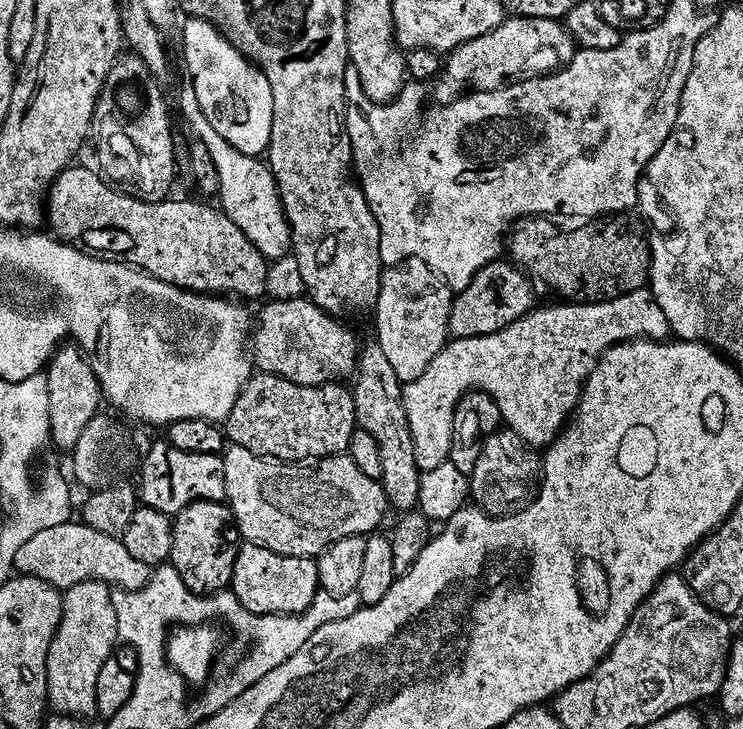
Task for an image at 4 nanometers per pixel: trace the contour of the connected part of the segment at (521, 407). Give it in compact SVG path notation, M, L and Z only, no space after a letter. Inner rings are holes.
M648 288L622 298L607 300L601 304L557 303L557 308L533 310L514 322L506 330L495 332L482 338L452 340L430 362L426 374L414 382L404 385L404 406L413 438L414 458L421 473L437 469L449 463L452 454L452 420L456 417L456 408L467 392L485 392L494 398L500 411L501 421L537 450L547 449L563 433L571 415L580 403L580 393L590 374L600 359L615 344L634 340L667 341L673 335L662 306L652 296Z

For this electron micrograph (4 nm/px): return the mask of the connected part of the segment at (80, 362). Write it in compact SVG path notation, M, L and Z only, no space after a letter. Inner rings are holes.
M75 346L57 347L55 355L48 362L46 375L50 394L51 443L57 444L60 448L74 450L78 444L78 438L82 438L86 426L92 424L92 420L101 411L100 383L88 357Z

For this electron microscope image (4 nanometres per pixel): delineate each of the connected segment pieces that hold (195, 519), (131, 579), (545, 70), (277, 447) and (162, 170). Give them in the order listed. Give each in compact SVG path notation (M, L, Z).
M196 501L192 505L186 506L173 519L171 567L178 570L182 582L186 582L186 586L194 594L212 596L215 592L225 591L232 583L234 562L241 540L242 537L233 524L232 513L223 503Z
M65 522L34 534L34 538L18 550L14 568L21 576L33 576L61 590L73 588L87 580L97 580L126 592L137 592L146 586L154 571L146 566L146 562L138 562L138 558L131 556L123 539L99 533L81 522Z
M512 16L505 19L504 24L498 26L498 30L490 30L490 34L482 34L482 38L474 38L474 42L466 42L450 53L443 65L442 75L434 84L436 96L440 99L441 105L446 105L465 95L469 90L493 92L496 88L503 88L509 82L519 81L529 74L551 74L570 63L576 57L577 51L576 41L561 21L550 18Z
M253 375L248 385L241 390L234 410L228 415L227 439L232 444L252 451L256 456L271 458L279 462L315 462L324 460L327 456L347 453L352 435L358 431L356 403L352 401L351 391L347 387L345 389L340 387L339 383L335 383L311 388L298 386L294 382L286 382L280 376Z
M131 54L121 55L108 75L108 81L100 92L98 101L98 132L100 141L96 148L100 151L99 171L109 184L126 196L134 196L149 202L160 202L169 195L176 180L176 145L172 140L172 120L168 117L168 104L164 101L161 81L150 74L146 62Z

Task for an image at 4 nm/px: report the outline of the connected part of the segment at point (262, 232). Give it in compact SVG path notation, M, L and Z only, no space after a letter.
M184 79L180 86L178 106L183 117L183 132L191 141L205 143L206 150L213 159L215 170L218 172L219 186L216 192L218 197L220 196L218 202L221 211L227 214L227 217L246 234L251 244L270 262L276 262L285 253L288 254L292 244L292 227L287 220L279 188L269 166L259 157L244 155L235 150L218 134L199 105L198 94L191 79Z

